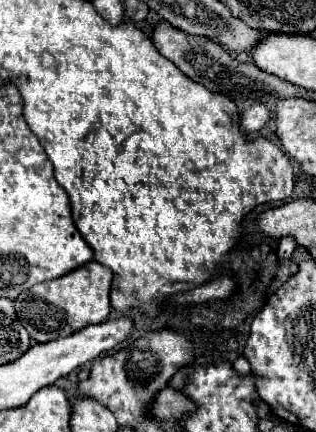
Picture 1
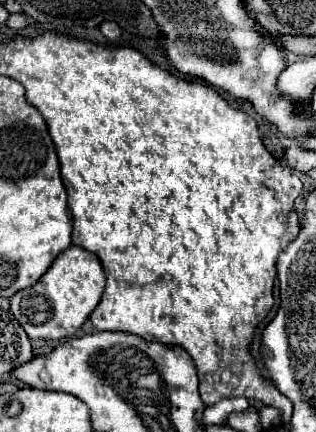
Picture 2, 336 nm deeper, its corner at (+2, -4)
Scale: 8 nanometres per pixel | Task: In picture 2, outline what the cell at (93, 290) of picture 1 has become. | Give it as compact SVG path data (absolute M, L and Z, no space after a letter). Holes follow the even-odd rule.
M69 246L69 250L57 256L57 260L49 266L49 270L35 286L13 294L11 312L29 338L61 340L67 336L75 336L75 332L99 304L103 288L105 272L99 258L85 248Z

